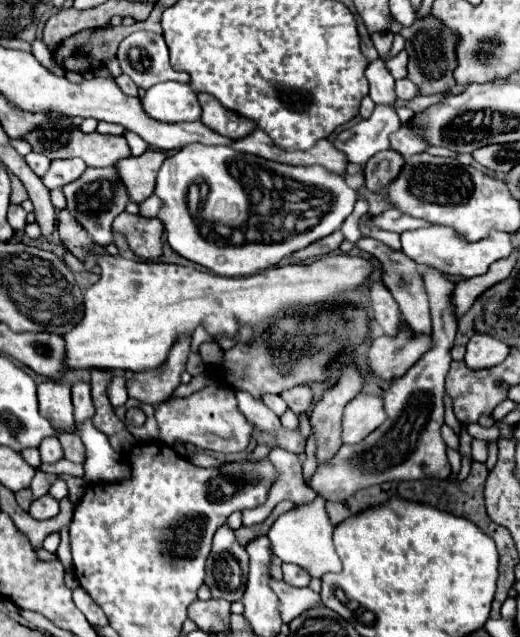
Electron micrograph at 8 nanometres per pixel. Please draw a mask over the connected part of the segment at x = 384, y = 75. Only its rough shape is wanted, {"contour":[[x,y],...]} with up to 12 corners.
{"contour":[[371,62],[365,76],[375,104],[393,104],[393,76],[385,62]]}

